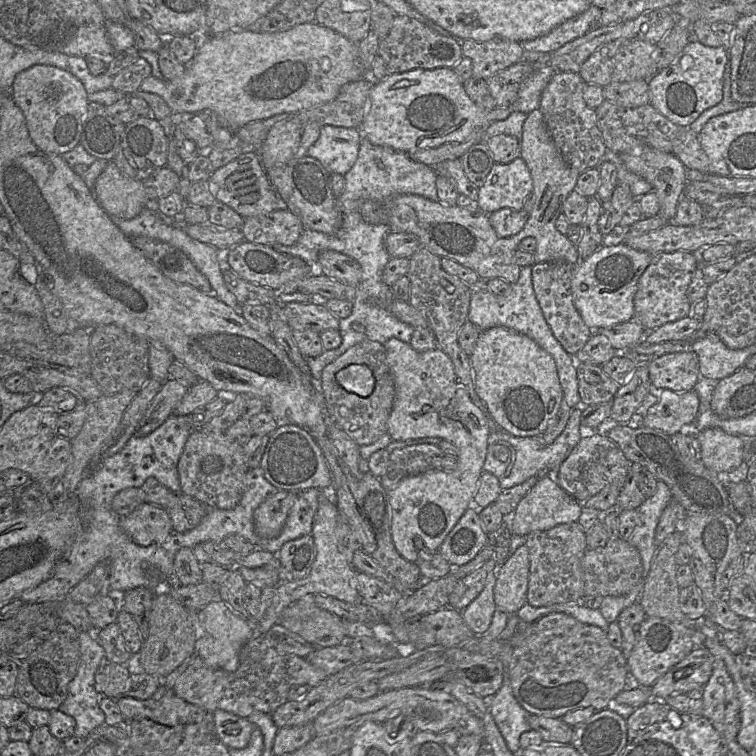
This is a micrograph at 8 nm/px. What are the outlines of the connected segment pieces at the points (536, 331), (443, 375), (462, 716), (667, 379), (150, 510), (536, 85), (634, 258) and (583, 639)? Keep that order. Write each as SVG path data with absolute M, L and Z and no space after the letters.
M531 266L521 267L518 280L514 284L510 284L509 289L503 294L494 294L489 291L485 287L485 281L481 279L479 285L470 286L471 296L467 319L475 324L480 331L496 326L503 326L533 339L542 349L552 356L563 396L568 406L570 408L580 407L582 404L578 393L576 360L574 359L574 355L564 350L546 323L534 293L531 272Z
M390 338L384 344L384 348L386 351L386 361L390 368L394 387L395 387L395 398L393 401L393 406L389 417L387 419L387 432L393 441L404 441L407 439L417 439L417 438L425 438L425 437L437 437L443 440L448 440L453 443L457 448L457 467L452 471L445 471L443 469L430 470L421 474L407 476L403 478L398 485L388 492L389 503L391 506L391 537L393 544L398 551L398 553L406 560L415 563L415 561L419 558L420 550L417 549L414 545L413 539L418 536L423 541L423 549L422 551L436 552L439 547L445 540L446 536L453 529L455 524L461 518L463 513L467 510L468 507L473 505L473 496L477 490L478 481L481 473L483 472L483 464L487 454L487 446L488 446L488 436L490 434L489 423L483 414L483 412L471 401L469 394L466 388L458 379L455 374L453 363L451 359L448 357L446 353L444 353L440 348L436 347L432 350L416 350L409 343L403 342L397 338Z
M422 686L382 691L363 700L345 697L328 707L311 724L319 736L348 726L359 727L367 721L383 724L387 719L400 714L412 721L415 731L440 733L444 730L454 730L459 735L474 734L483 737L482 722L464 704L443 689Z
M687 345L680 351L664 354L647 365L652 388L687 392L694 390L700 379L698 357Z
M143 502L133 512L120 516L119 526L140 546L161 543L173 531L166 509L148 502Z
M524 52L522 60L533 62L534 70L531 75L521 84L518 91L518 97L509 108L511 108L511 111L519 111L528 115L531 111L538 109L543 90L547 86L552 76L556 72L561 71L555 71L553 67L549 65L549 54L545 52Z
M625 244L602 245L574 266L571 280L573 303L588 328L599 330L633 319L638 281L652 256Z
M550 613L539 618L535 622L520 623L515 634L508 640L508 643L510 643L512 647L511 658L508 666L510 686L517 701L530 714L561 719L561 717L566 713L579 708L593 707L594 709L605 709L607 708L610 700L614 699L618 693L624 690L629 671L626 658L623 656L621 650L610 644L606 632L601 628L595 625L581 623L566 613Z

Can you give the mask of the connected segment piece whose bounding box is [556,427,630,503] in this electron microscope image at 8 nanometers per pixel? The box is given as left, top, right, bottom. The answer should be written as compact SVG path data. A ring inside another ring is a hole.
M606 427L602 428L603 432L597 431L596 434L592 436L582 437L559 467L556 483L580 503L583 503L590 497L598 494L608 485L618 485L620 490L624 485L630 462L625 458L617 444L605 435L605 429Z

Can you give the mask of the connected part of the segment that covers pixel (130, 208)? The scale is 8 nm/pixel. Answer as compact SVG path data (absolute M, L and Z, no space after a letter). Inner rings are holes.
M114 161L106 164L92 192L112 220L130 220L149 205L142 183L123 174Z

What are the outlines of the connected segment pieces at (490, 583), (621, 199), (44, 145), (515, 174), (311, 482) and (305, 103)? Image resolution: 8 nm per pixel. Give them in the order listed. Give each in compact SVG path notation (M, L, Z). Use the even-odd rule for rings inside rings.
M490 571L482 591L460 611L463 621L474 635L483 635L490 626L492 616L496 610L494 601L495 582L496 573Z
M618 181L611 198L601 203L598 226L603 236L619 226L622 215L635 200L628 183Z
M34 65L16 75L10 95L24 114L30 139L41 151L62 156L80 144L89 100L74 75L55 66Z
M517 157L507 164L495 163L484 184L478 188L478 208L487 215L502 208L509 208L515 211L523 210L525 199L531 194L532 187L531 174L522 158Z
M278 426L268 438L260 468L265 478L278 490L302 492L310 488L330 489L332 476L321 449L309 430L303 426Z
M315 21L282 32L231 28L211 35L184 66L184 73L173 80L157 79L151 75L146 77L139 90L160 96L172 113L212 110L218 117L218 125L230 131L237 131L248 123L278 114L296 114L325 104L333 100L345 84L366 75L359 57L358 44Z

